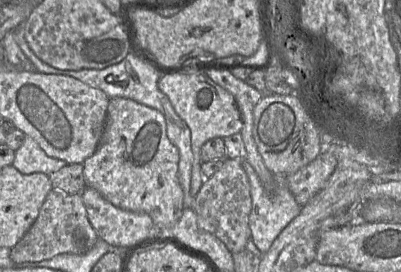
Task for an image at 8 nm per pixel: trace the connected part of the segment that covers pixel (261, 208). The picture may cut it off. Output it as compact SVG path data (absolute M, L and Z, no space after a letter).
M242 160L241 162L250 183L252 204L249 215L249 227L251 240L260 253L265 254L281 231L299 215L302 207L296 202L288 189L286 177L275 176L274 190L267 191L250 163L247 160Z

